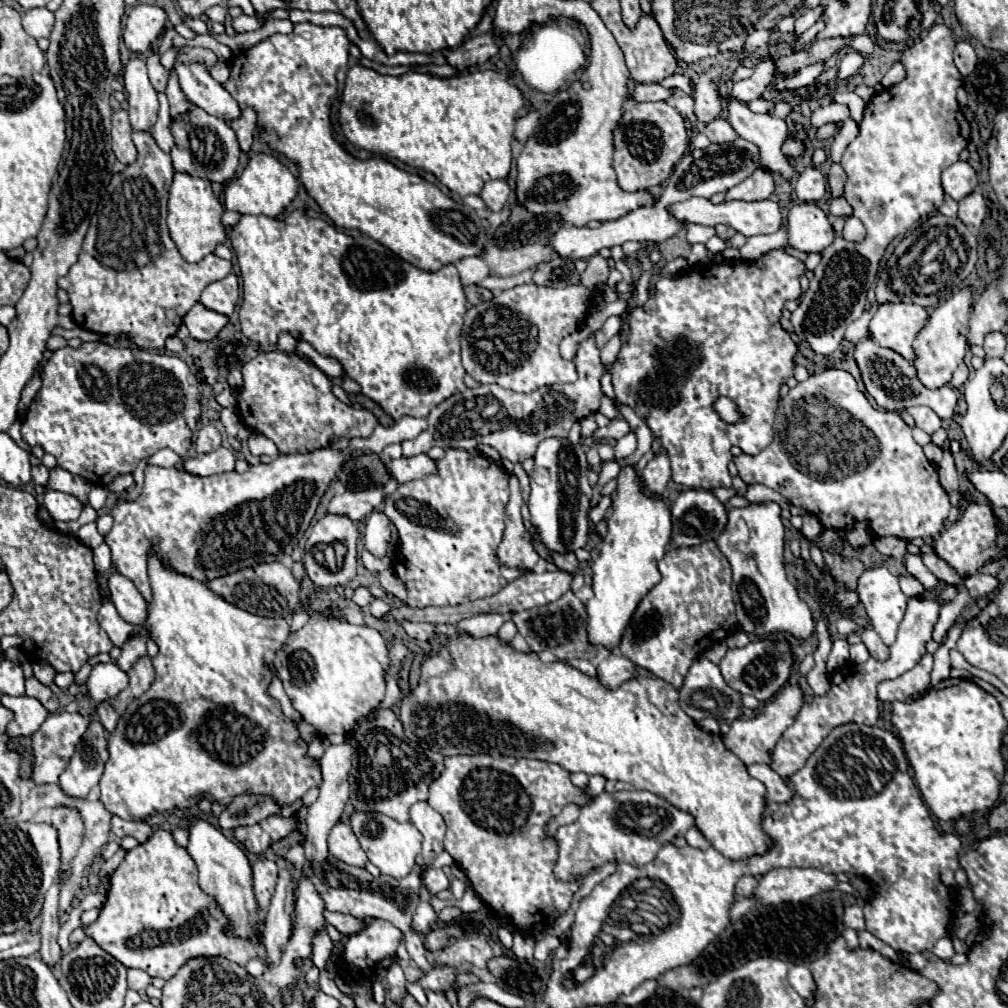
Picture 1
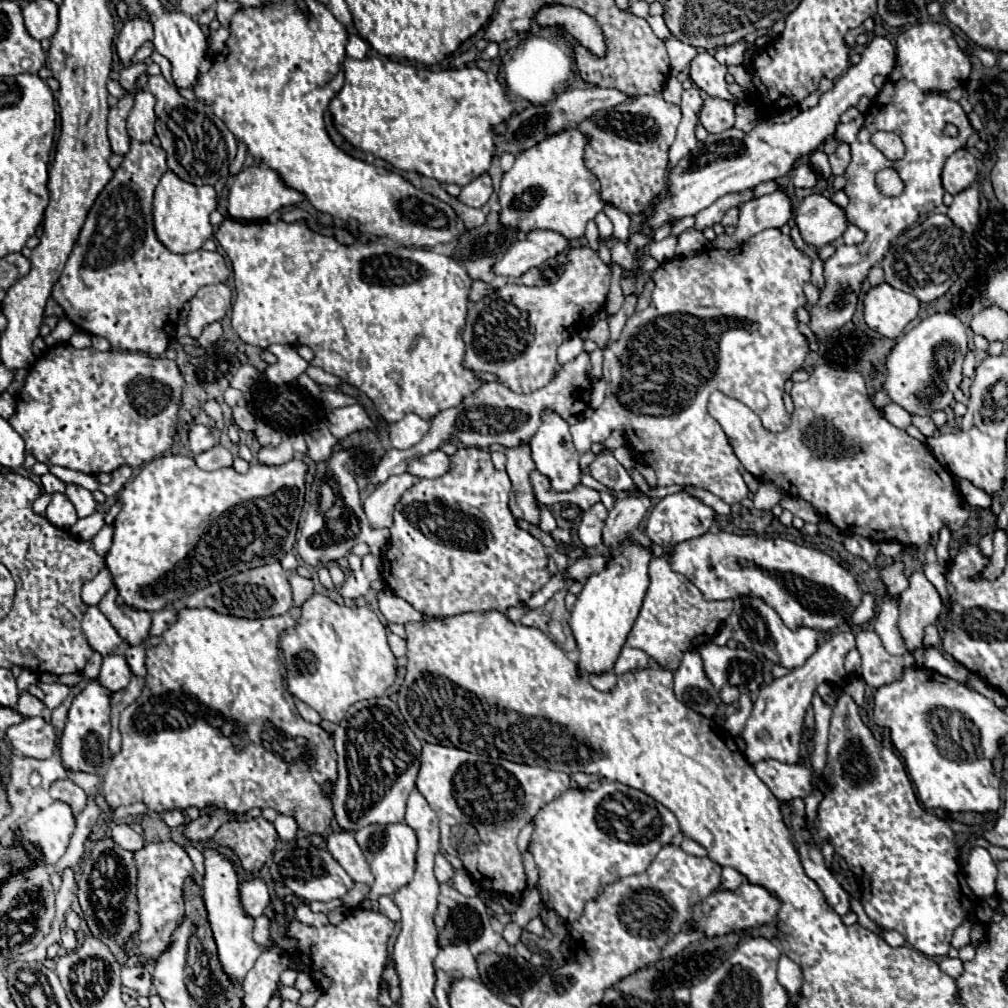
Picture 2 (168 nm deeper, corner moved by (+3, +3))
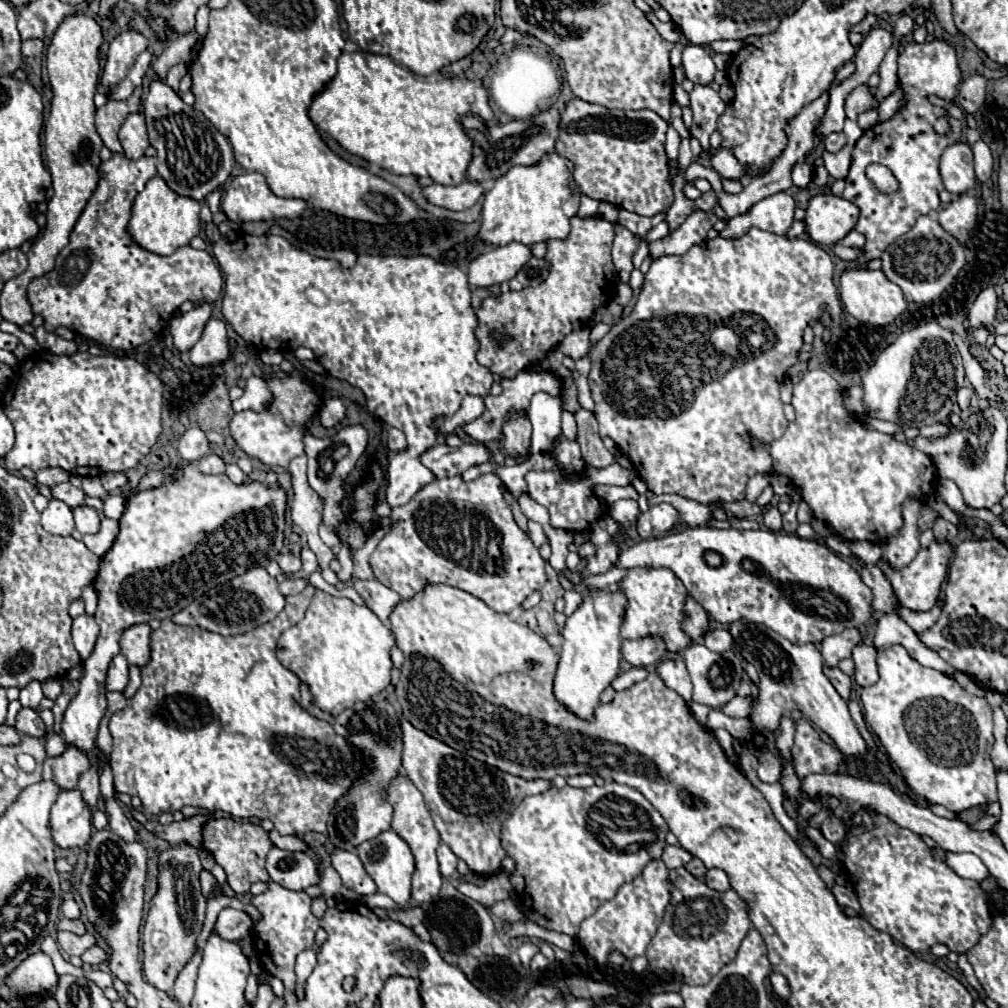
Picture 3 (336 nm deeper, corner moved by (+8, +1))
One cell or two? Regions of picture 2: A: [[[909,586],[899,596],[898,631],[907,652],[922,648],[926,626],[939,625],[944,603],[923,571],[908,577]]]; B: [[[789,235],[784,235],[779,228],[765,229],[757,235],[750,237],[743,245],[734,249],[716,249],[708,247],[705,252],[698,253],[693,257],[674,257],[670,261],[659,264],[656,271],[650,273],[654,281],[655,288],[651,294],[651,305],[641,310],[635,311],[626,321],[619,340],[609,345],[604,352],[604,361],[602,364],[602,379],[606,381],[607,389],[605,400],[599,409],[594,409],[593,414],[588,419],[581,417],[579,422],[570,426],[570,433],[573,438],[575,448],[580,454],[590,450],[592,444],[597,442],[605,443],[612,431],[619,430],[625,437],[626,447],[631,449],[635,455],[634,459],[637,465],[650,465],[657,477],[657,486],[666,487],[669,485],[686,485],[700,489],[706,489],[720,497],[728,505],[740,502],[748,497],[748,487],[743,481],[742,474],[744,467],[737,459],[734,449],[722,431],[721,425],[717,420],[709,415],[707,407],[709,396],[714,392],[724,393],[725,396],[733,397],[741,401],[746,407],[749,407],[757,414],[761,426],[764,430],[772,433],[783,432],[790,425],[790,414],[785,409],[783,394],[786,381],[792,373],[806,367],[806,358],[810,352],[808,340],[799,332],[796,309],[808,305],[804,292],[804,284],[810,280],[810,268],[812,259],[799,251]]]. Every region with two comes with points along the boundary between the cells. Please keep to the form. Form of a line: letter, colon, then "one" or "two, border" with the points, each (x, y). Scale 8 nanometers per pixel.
A: one
B: one

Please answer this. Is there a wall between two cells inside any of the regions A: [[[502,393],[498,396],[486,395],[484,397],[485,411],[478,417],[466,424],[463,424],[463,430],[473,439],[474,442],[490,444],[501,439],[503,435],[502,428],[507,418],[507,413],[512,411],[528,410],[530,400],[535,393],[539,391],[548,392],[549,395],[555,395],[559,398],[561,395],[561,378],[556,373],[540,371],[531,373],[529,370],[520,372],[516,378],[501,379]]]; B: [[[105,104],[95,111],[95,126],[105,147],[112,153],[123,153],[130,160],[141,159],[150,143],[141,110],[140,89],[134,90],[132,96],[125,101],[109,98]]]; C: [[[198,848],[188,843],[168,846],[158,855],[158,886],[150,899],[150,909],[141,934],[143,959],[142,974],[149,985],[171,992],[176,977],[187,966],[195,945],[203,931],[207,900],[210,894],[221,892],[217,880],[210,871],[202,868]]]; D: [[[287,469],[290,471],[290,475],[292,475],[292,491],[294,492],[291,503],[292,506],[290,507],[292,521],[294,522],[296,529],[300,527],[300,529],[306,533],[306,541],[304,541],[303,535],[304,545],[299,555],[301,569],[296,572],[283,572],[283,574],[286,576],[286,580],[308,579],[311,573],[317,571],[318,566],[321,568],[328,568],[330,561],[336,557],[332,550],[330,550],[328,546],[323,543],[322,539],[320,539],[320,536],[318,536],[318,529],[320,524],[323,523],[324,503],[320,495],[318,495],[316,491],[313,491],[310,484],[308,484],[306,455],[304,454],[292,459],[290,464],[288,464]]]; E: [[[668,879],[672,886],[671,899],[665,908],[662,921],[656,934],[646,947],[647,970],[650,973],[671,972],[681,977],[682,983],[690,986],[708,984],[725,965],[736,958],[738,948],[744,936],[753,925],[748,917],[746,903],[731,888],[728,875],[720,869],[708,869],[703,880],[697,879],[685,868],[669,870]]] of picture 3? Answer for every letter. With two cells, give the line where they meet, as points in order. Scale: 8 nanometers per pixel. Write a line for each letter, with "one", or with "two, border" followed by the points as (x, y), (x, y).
A: one
B: two, border (141, 111), (132, 112), (119, 127), (117, 136), (123, 152)
C: two, border (202, 868), (199, 872), (198, 880), (200, 890), (207, 899)
D: two, border (304, 545), (315, 554), (319, 565)
E: two, border (703, 880), (707, 886), (718, 891), (731, 888)

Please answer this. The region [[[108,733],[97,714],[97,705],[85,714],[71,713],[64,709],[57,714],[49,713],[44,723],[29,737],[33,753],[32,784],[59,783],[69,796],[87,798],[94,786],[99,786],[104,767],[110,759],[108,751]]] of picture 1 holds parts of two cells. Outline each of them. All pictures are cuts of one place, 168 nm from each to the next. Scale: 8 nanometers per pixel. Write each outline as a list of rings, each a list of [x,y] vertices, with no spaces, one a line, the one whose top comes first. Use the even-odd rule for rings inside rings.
[[[97,705],[87,713],[88,728],[85,728],[84,735],[80,738],[80,742],[76,744],[72,758],[68,761],[68,766],[61,772],[59,776],[59,786],[69,796],[76,798],[87,798],[90,790],[94,786],[99,786],[104,767],[110,759],[108,751],[108,733],[97,714]]]
[[[64,709],[57,714],[49,713],[44,723],[29,737],[33,753],[32,784],[59,783],[59,776],[64,772],[72,758],[76,744],[88,728],[88,717],[85,714],[71,713]]]

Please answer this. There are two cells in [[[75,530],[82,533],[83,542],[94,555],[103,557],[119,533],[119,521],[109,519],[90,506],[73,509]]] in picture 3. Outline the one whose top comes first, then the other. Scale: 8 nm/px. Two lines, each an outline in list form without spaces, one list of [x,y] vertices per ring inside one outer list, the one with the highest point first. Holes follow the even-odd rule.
[[[84,505],[73,509],[73,519],[75,530],[82,533],[83,536],[95,535],[100,531],[101,516],[97,509]]]
[[[100,513],[100,516],[100,531],[98,531],[95,535],[85,535],[83,537],[83,542],[84,545],[86,545],[92,553],[94,553],[94,555],[102,558],[116,540],[119,533],[119,521],[109,519],[102,513]]]

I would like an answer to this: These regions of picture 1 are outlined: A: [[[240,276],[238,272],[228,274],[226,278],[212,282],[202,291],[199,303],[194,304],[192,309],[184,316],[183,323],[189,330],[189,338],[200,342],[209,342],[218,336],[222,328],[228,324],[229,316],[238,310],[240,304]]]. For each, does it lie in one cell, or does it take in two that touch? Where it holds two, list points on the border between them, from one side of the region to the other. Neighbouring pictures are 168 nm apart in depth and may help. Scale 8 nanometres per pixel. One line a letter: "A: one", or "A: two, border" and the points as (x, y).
A: two, border (198, 303), (213, 311), (223, 313), (228, 317)

